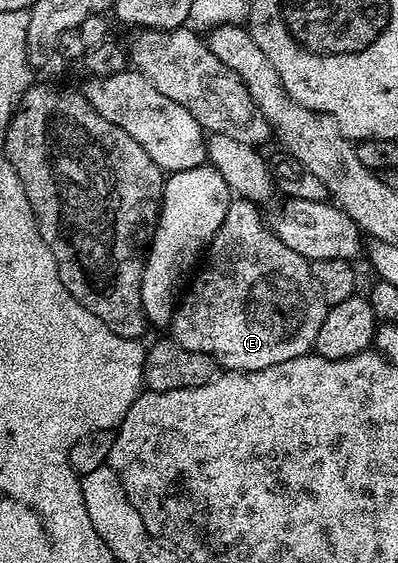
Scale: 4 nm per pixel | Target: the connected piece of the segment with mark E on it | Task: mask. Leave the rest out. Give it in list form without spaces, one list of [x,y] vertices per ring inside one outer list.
[[[243,198],[233,199],[232,205],[226,210],[226,218],[222,222],[218,234],[212,239],[211,245],[207,249],[206,260],[208,256],[208,265],[204,269],[201,267],[195,273],[195,276],[197,275],[196,281],[193,282],[192,289],[185,296],[183,293],[182,299],[177,303],[176,313],[172,315],[170,325],[171,339],[178,341],[182,346],[186,346],[186,350],[198,350],[202,354],[211,356],[217,365],[237,372],[262,370],[266,366],[277,364],[283,360],[309,355],[313,351],[318,338],[318,330],[322,330],[322,318],[326,311],[324,297],[320,295],[320,289],[316,287],[316,280],[309,272],[309,261],[304,260],[302,254],[294,254],[294,250],[290,246],[286,246],[286,242],[282,242],[282,238],[278,238],[276,233],[272,231],[266,216],[263,216],[256,208],[259,207],[253,201]]]

